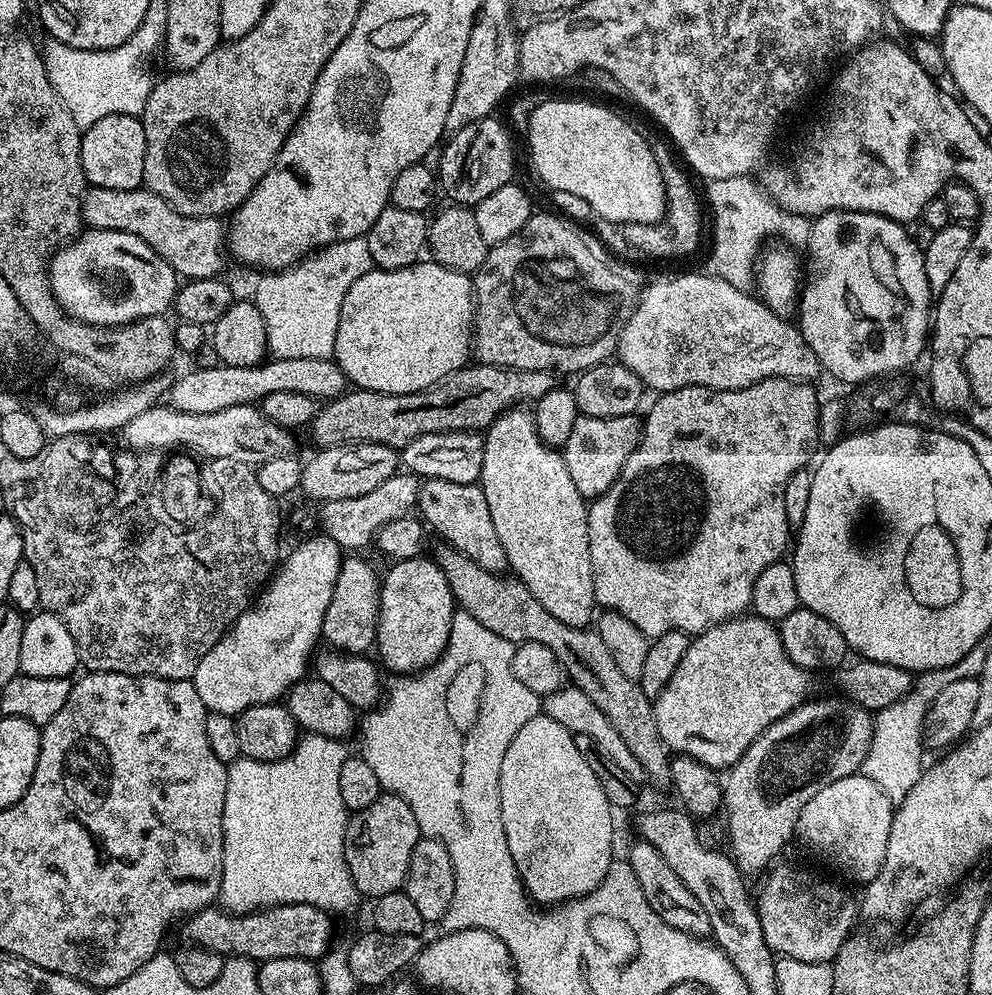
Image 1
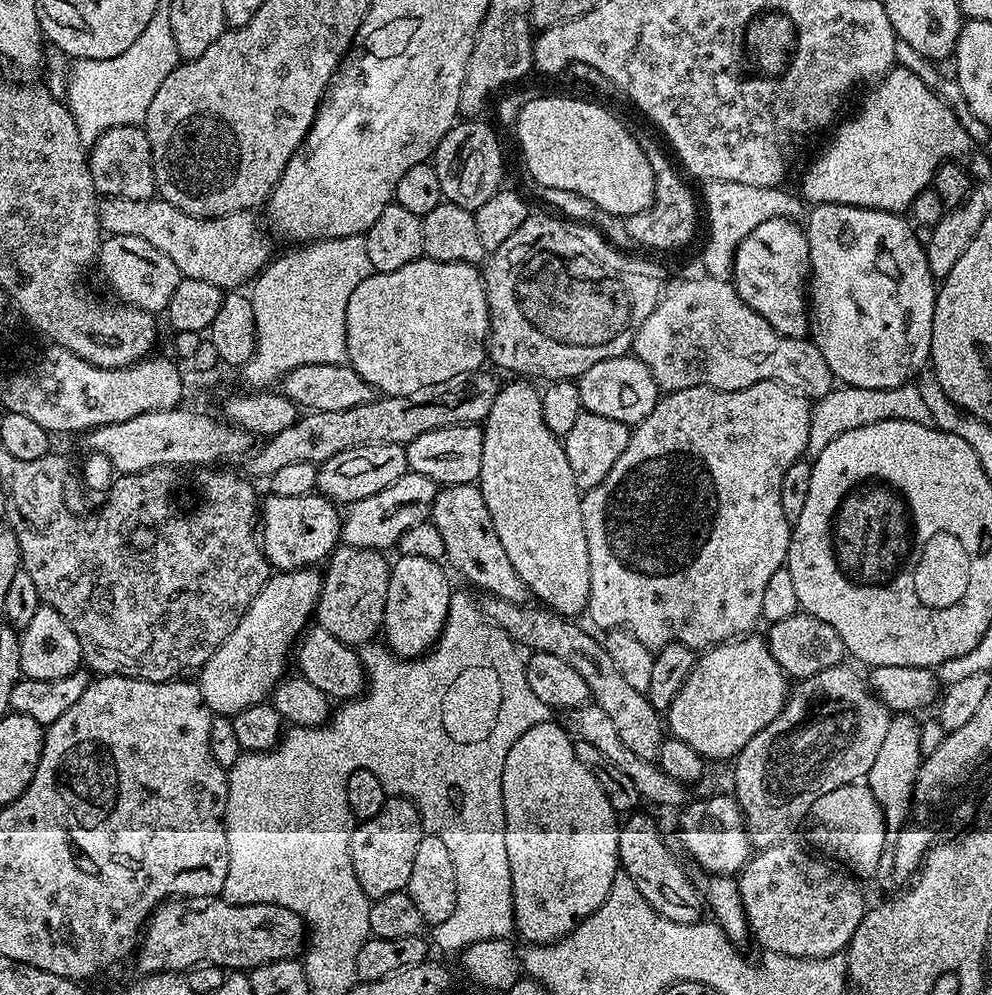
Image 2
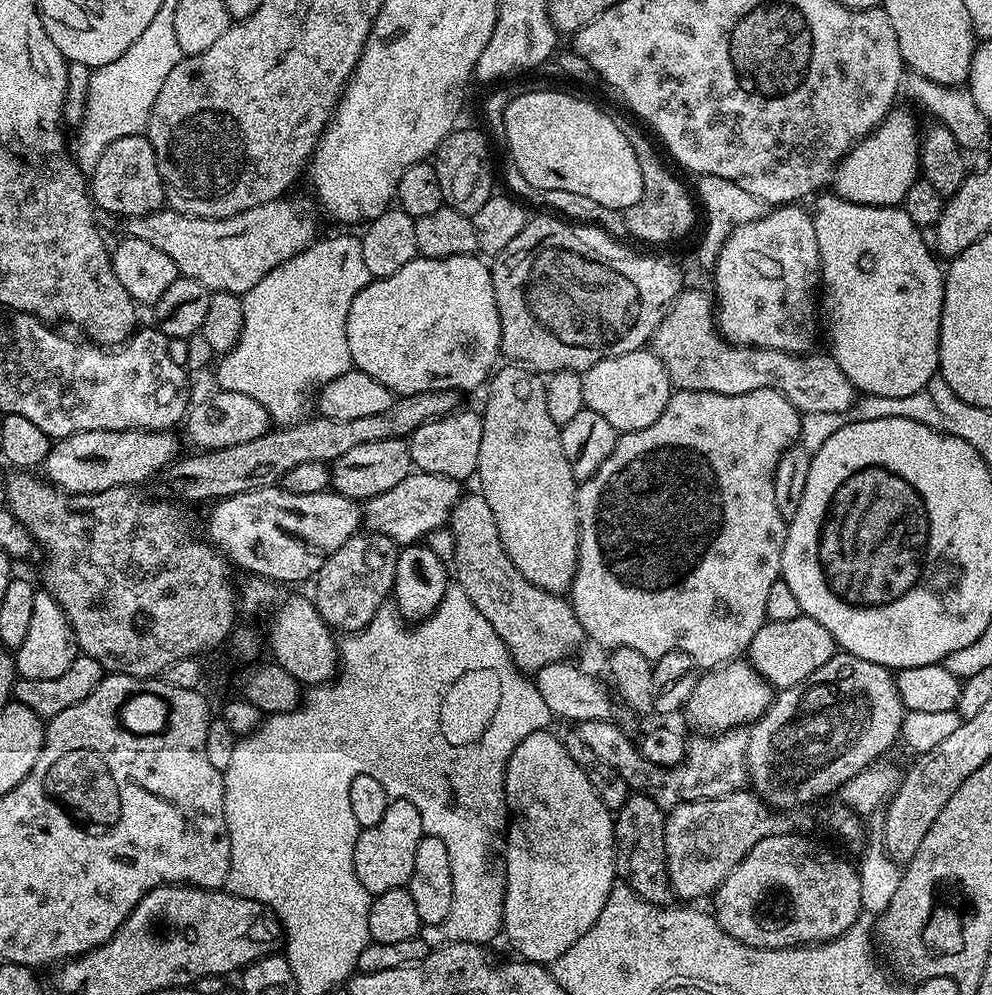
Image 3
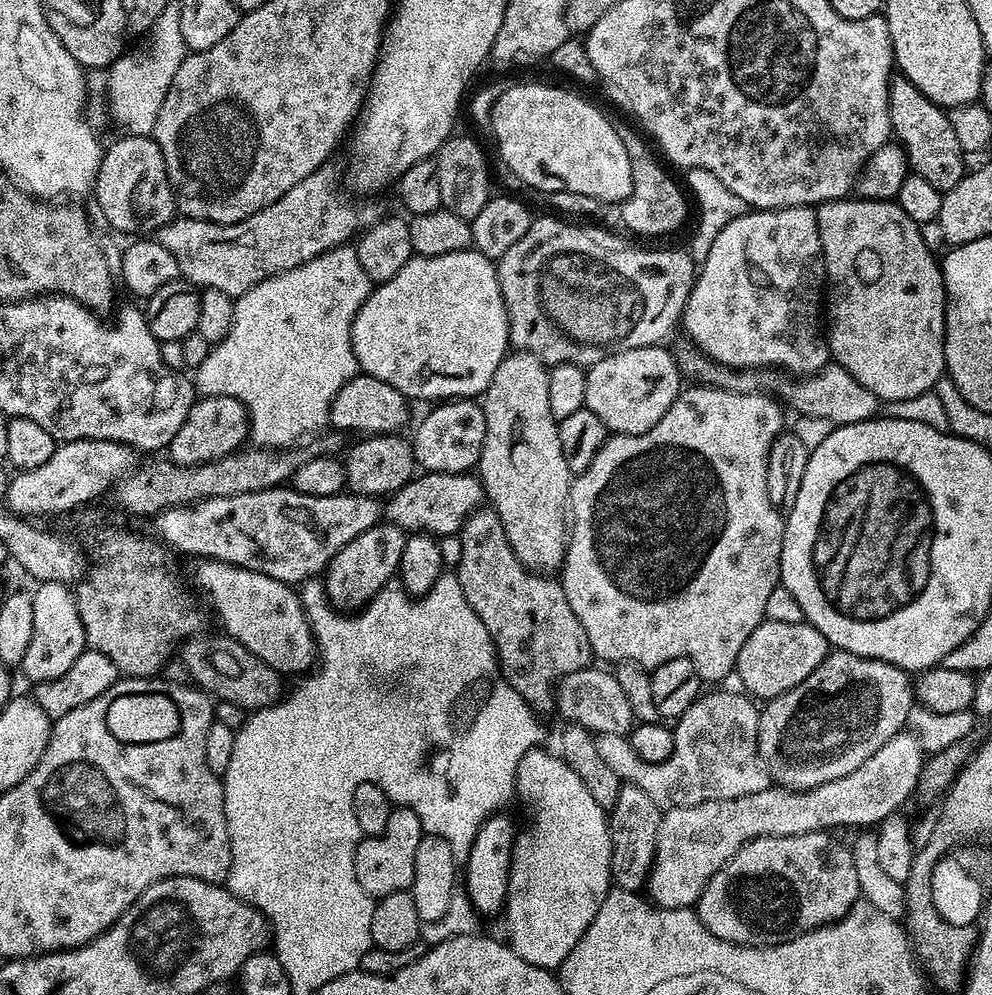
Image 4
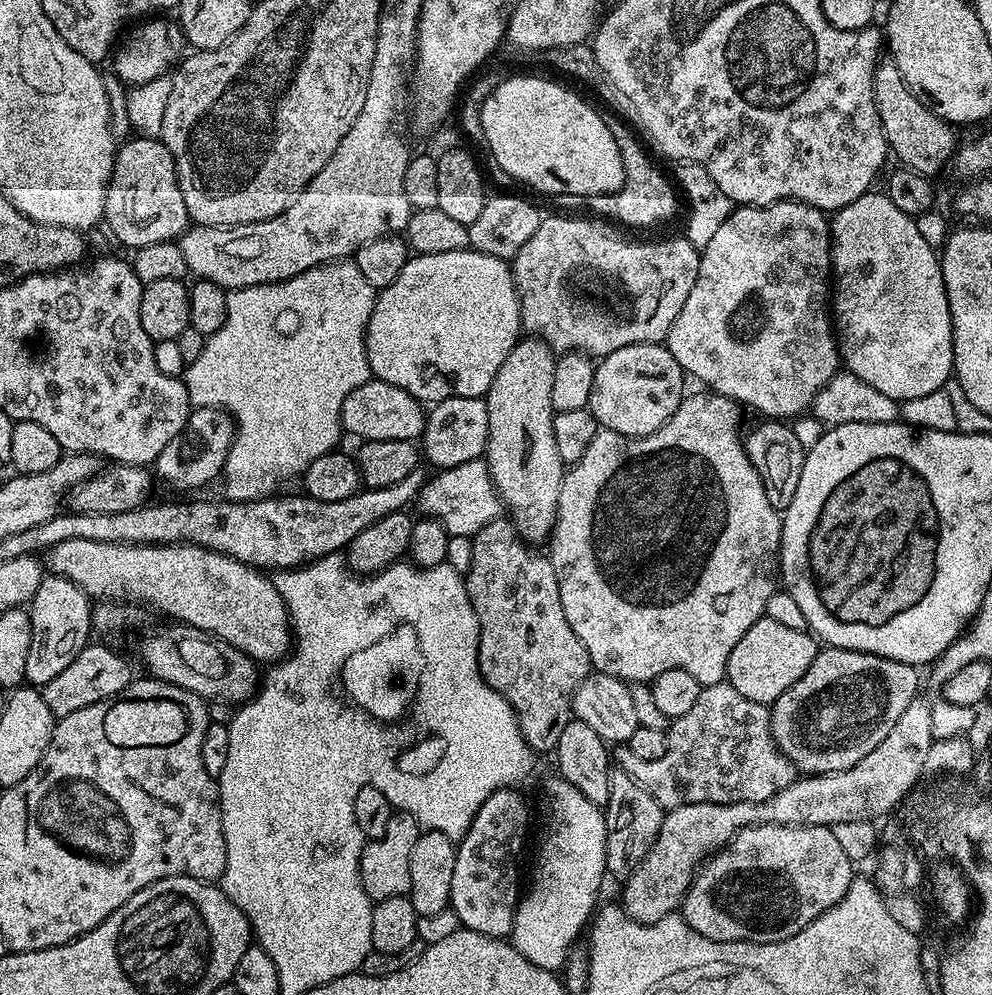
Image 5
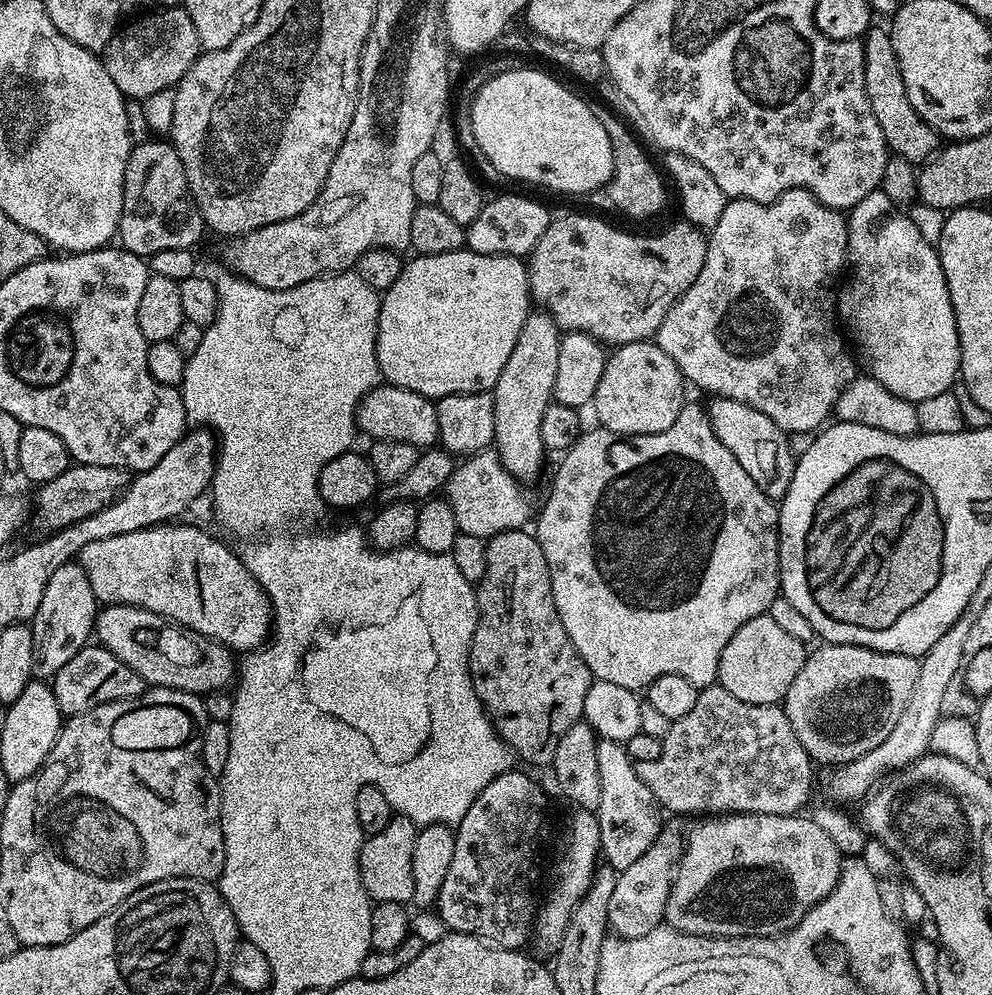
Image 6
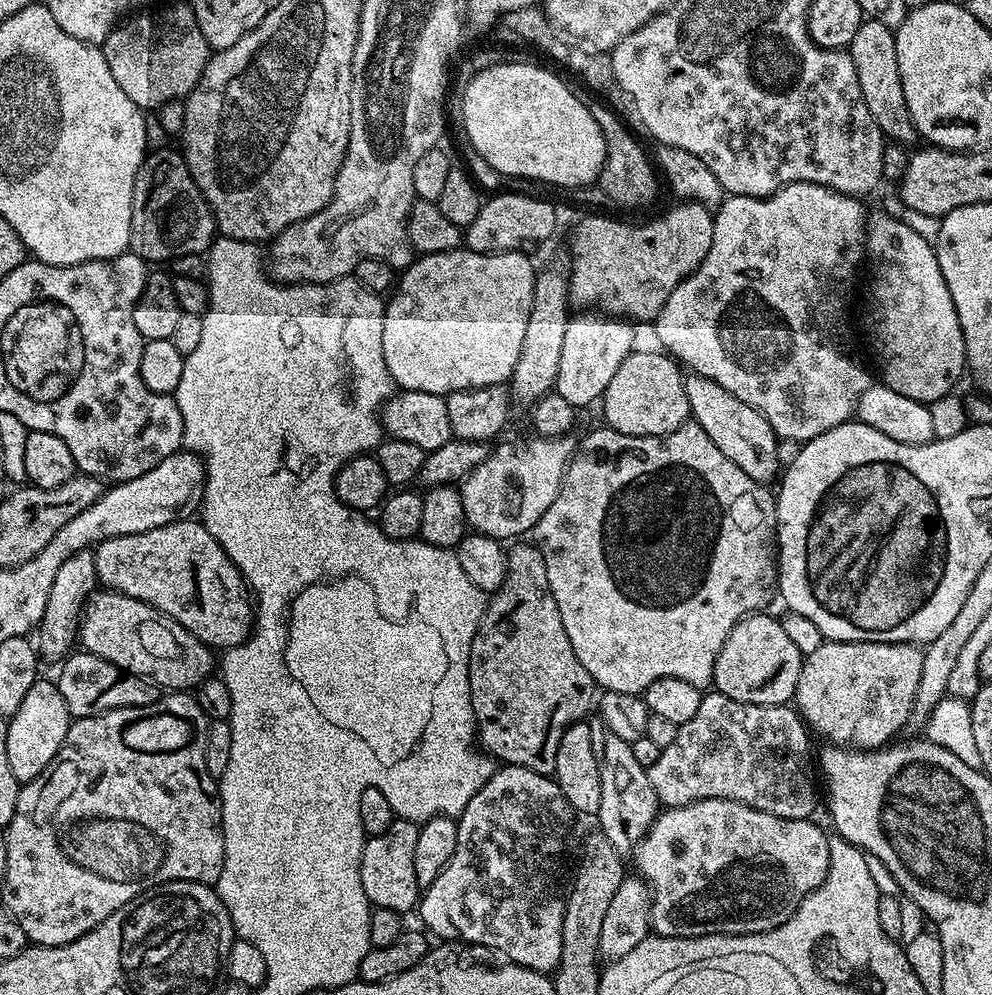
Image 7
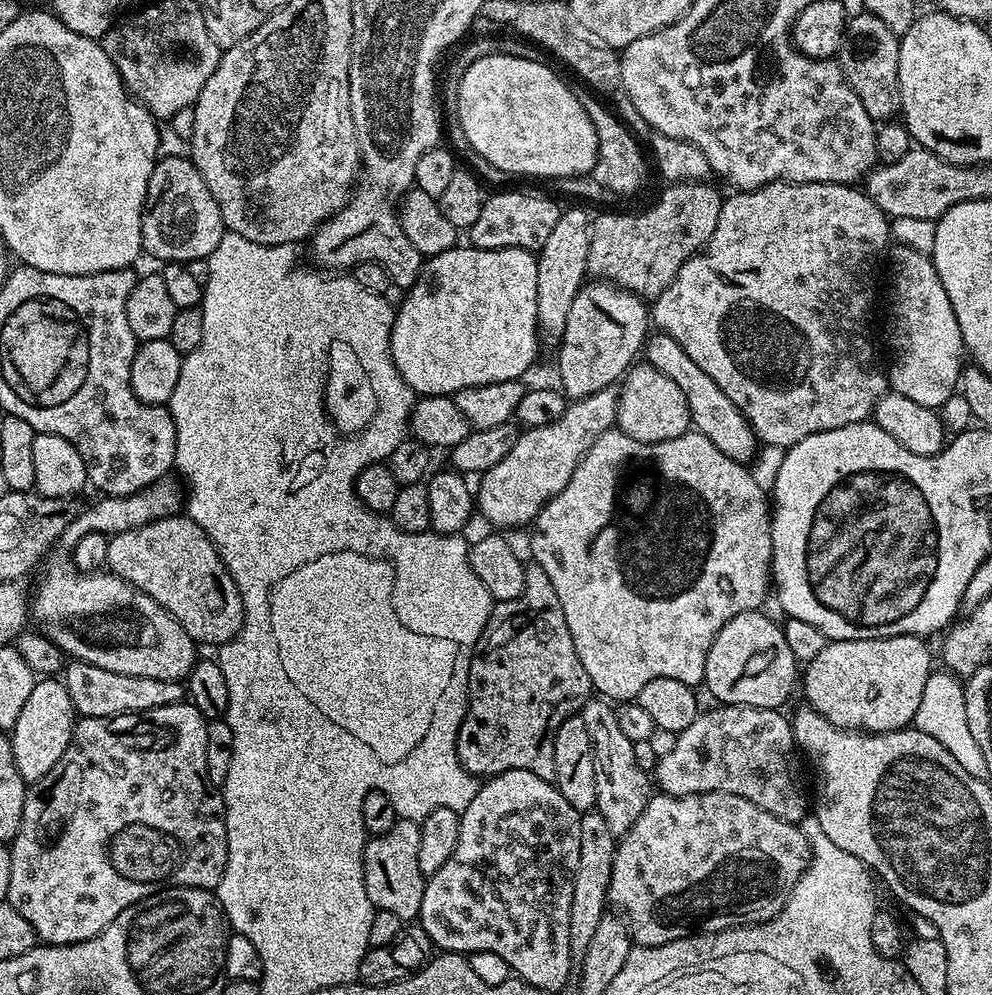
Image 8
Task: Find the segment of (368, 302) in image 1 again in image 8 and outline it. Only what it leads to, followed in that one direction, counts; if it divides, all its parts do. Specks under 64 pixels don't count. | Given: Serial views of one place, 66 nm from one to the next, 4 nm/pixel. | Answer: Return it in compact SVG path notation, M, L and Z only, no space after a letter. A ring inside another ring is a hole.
M457 246L446 250L437 256L427 257L423 261L420 276L414 282L414 286L403 293L404 301L400 308L395 309L392 321L392 337L390 338L390 350L394 358L394 366L398 374L408 385L413 393L420 396L452 396L458 390L470 386L482 386L490 382L502 382L503 380L519 380L521 374L537 363L536 351L542 345L538 335L540 323L538 322L538 266L536 256L524 248L503 248L502 250L486 250L485 248L473 248L471 246Z

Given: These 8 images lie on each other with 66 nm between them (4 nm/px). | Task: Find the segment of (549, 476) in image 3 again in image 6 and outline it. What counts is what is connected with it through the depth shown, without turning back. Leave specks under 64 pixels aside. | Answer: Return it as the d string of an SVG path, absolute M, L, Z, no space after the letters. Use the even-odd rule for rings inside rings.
M543 310L529 311L526 322L518 334L518 342L514 350L510 350L510 358L506 358L506 366L502 366L502 374L498 374L498 382L491 389L494 402L494 451L500 455L502 466L515 480L529 482L540 476L544 468L546 449L542 440L542 414L546 414L548 405L553 403L554 378L558 374L558 350L560 349L561 329L556 327L551 316Z

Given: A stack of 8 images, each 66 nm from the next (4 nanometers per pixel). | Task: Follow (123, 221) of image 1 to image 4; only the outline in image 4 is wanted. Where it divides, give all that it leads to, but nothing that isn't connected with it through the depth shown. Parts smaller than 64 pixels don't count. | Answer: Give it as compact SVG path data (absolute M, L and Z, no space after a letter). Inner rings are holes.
M331 163L322 165L314 174L302 178L298 186L286 190L286 194L278 198L278 202L258 210L258 214L242 222L215 224L209 220L191 220L188 216L180 216L173 218L169 224L163 224L160 231L155 233L154 239L166 246L170 254L174 254L174 262L178 262L180 276L189 284L195 284L201 289L222 290L233 298L241 296L243 292L258 286L258 282L266 278L294 270L294 266L302 266L331 248L349 243L353 237L381 219L382 211L380 212L378 205L361 202L359 199L347 200L346 197L340 196L339 190L336 189L336 172L332 167Z

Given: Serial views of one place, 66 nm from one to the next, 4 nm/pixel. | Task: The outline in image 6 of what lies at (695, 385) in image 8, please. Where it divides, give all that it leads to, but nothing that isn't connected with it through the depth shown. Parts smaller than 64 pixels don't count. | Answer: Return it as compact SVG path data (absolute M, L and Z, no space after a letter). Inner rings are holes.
M718 396L709 401L709 404L706 404L706 411L717 434L720 435L722 446L726 446L726 450L730 450L730 454L734 454L734 458L738 458L738 466L742 466L742 470L746 470L746 474L750 474L750 478L754 478L758 490L762 490L762 494L766 494L766 498L770 498L774 502L784 500L786 490L790 490L790 482L794 482L794 470L798 459L791 452L789 433L783 432L777 424L770 422L770 418L766 418L766 414L762 414L762 410L754 410L742 402L725 396Z

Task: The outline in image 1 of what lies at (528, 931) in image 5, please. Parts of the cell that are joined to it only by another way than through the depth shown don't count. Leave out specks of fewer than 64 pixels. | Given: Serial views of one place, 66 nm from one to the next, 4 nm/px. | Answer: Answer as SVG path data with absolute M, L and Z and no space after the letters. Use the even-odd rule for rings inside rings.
M543 714L530 718L518 734L514 734L514 742L506 750L502 758L502 774L498 794L502 798L502 830L506 830L506 846L510 846L510 858L514 858L514 866L518 866L518 874L524 883L524 890L537 905L555 906L563 904L566 900L579 900L581 896L593 892L604 881L610 866L614 863L612 856L612 815L614 809L612 803L606 798L606 790L602 790L602 782L598 782L598 774L590 770L590 762L586 762L584 755L578 750L576 737L566 726L554 722L554 718Z

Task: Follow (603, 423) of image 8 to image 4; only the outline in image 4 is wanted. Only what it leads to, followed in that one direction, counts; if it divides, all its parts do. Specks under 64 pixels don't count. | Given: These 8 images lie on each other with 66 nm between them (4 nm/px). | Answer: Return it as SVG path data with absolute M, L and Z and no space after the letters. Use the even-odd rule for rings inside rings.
M424 472L417 475L406 486L402 486L386 500L387 523L397 524L408 534L431 534L437 538L454 536L460 527L470 518L470 514L485 503L484 486L475 475L467 472L458 474L442 474L441 472Z

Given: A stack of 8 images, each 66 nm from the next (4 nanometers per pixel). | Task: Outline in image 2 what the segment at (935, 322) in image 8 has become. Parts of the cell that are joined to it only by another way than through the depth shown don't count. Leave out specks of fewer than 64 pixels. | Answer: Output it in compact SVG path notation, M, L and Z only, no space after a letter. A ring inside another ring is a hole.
M817 204L806 216L806 231L812 262L810 273L810 339L818 346L818 350L822 350L822 358L826 358L826 366L830 366L833 377L844 386L862 387L866 390L902 387L915 381L920 373L925 371L932 355L932 323L934 322L938 280L932 275L928 265L928 253L921 237L920 240L916 237L917 229L907 219L904 221L902 217L895 216L896 214L892 210L879 212L877 208L855 208L849 204Z

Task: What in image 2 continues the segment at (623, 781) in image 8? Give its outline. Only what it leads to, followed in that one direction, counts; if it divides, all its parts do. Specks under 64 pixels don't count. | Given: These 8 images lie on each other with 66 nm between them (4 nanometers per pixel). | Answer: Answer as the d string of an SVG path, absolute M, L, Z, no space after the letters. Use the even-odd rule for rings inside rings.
M637 810L627 817L628 821L620 824L618 834L618 854L620 868L638 886L638 894L646 898L646 902L662 918L670 918L670 922L679 924L699 924L705 915L704 897L697 885L692 884L690 877L684 873L682 865L676 861L674 853L668 849L660 828L643 810Z

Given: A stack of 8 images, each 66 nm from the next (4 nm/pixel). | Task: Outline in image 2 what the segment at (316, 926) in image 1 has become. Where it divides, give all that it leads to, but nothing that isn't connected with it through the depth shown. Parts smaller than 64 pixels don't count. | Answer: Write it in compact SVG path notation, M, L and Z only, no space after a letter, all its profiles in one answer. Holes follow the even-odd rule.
M169 898L153 910L134 956L141 973L167 969L184 974L199 964L221 970L251 970L266 962L295 960L305 951L304 919L286 906L231 904L223 898L209 899L201 908L196 904L188 898Z

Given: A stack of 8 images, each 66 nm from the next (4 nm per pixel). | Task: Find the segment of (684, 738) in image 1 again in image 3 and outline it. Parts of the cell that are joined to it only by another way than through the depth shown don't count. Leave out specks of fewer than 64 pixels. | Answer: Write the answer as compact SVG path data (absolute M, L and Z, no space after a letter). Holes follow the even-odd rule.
M737 658L728 664L705 671L700 681L692 684L692 693L684 705L683 715L688 715L688 724L700 734L727 734L733 730L751 726L772 705L774 689L763 680L758 670L747 659Z

